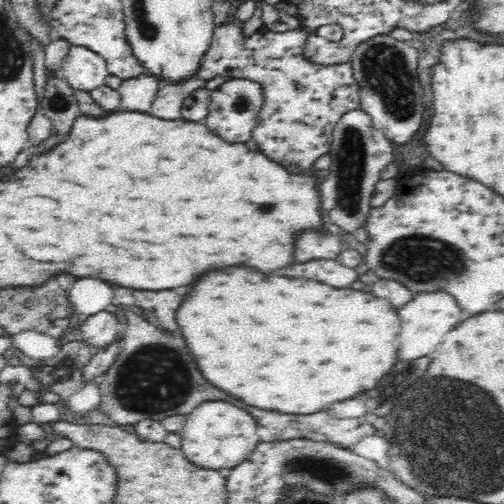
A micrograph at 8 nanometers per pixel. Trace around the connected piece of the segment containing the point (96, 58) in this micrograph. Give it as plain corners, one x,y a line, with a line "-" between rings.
72,45
60,68
62,75
75,89
92,91
106,84
106,58
94,49

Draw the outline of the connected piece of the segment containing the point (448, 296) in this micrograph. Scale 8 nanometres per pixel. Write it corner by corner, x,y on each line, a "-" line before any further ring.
421,290
410,302
402,306
402,318
404,318
402,358
416,358
434,352
440,346
440,336
444,336
448,330
454,330
466,318
466,312
458,297
450,291

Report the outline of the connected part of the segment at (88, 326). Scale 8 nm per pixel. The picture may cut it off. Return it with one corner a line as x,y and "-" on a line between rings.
102,310
88,316
88,319
82,322
79,332
83,335
83,341
99,348
112,344
118,336
120,314
121,312

